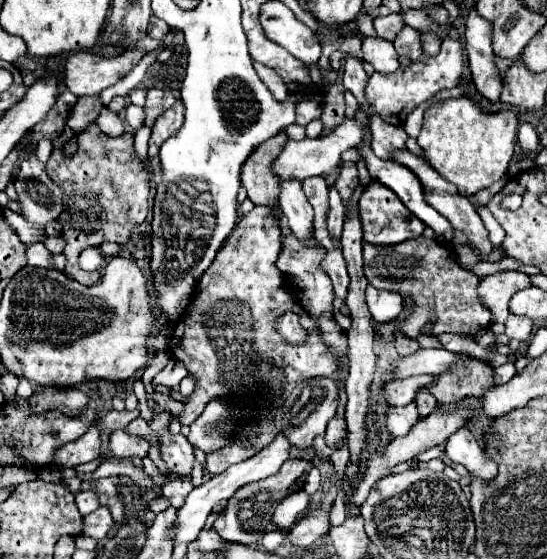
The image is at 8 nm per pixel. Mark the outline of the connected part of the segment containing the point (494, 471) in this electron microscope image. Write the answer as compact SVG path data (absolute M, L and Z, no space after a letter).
M460 429L450 435L444 451L454 463L464 465L476 479L484 483L494 481L498 475L498 463L486 455L482 445L468 429Z

